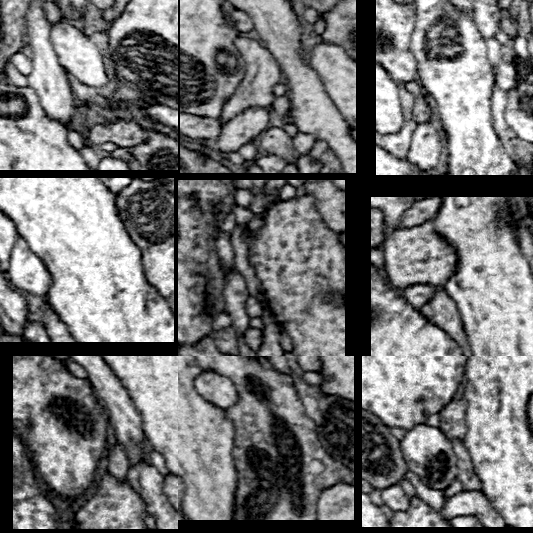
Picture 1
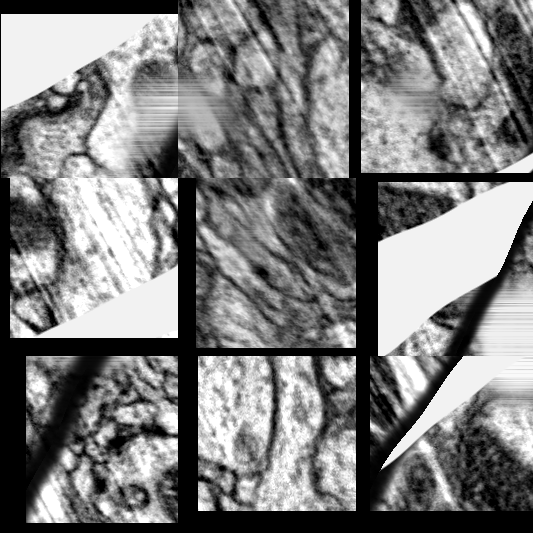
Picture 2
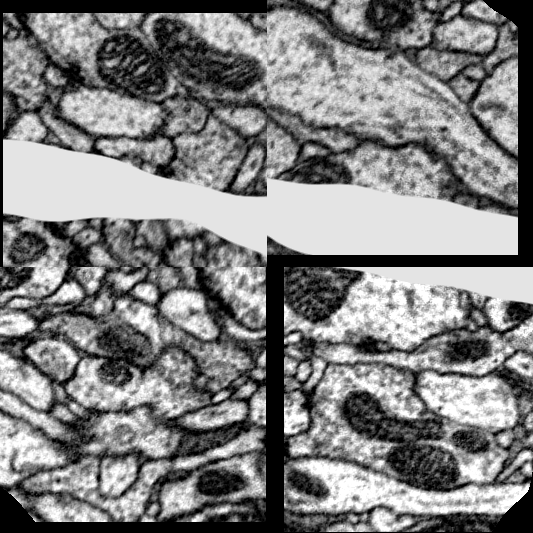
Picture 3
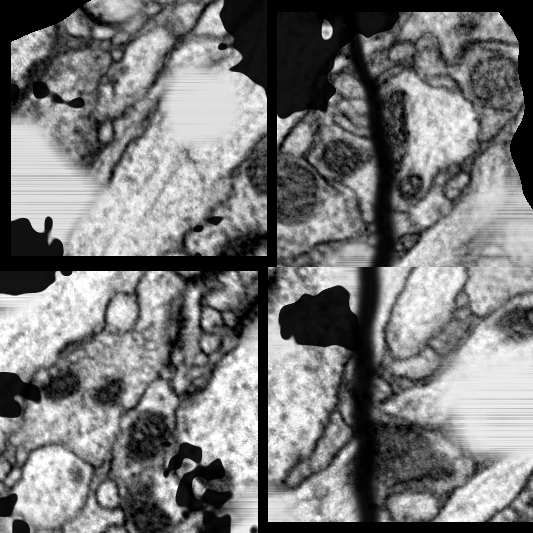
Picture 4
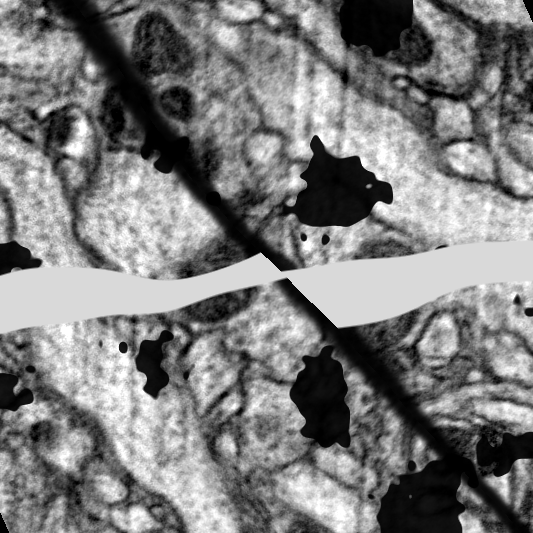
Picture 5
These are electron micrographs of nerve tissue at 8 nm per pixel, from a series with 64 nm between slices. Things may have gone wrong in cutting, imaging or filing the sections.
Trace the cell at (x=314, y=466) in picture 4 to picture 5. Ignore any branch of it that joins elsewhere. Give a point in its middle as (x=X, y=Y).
(x=152, y=334)

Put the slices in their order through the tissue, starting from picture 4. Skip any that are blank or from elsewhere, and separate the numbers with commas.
4, 1, 5, 3, 2

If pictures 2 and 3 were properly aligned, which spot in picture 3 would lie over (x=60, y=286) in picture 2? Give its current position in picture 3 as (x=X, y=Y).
(x=315, y=26)

